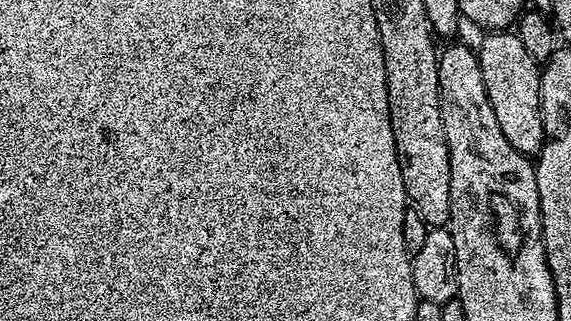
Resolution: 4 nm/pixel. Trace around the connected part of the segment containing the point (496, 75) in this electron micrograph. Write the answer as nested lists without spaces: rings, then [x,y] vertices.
[[[511,29],[484,34],[477,54],[489,105],[493,105],[501,133],[505,133],[509,145],[513,145],[517,153],[528,157],[538,156],[549,135],[548,128],[543,126],[543,102],[539,96],[541,64],[529,57],[525,45],[521,45],[521,37]]]

